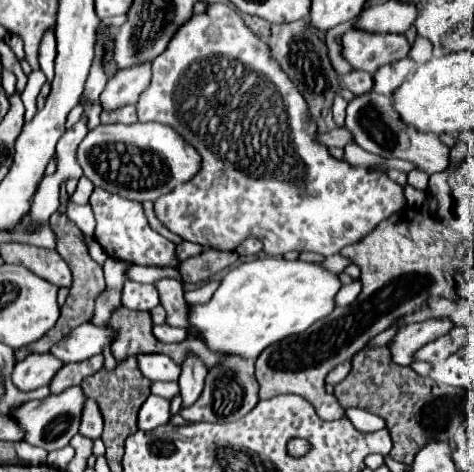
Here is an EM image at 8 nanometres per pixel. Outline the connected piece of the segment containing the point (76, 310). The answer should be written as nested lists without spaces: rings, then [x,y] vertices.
[[[54,212],[54,214],[50,216],[50,226],[52,226],[52,230],[56,232],[56,236],[60,238],[60,242],[58,242],[58,246],[56,246],[56,252],[58,252],[58,254],[66,260],[66,264],[70,266],[72,276],[74,276],[74,282],[72,282],[68,300],[66,300],[66,304],[62,306],[62,314],[60,314],[60,320],[56,322],[56,326],[54,326],[44,338],[36,340],[36,344],[30,344],[28,348],[16,350],[16,358],[18,358],[18,360],[26,358],[26,356],[32,354],[32,352],[48,352],[56,342],[60,342],[64,336],[68,336],[70,330],[74,330],[76,326],[92,320],[92,316],[94,316],[94,300],[96,300],[96,296],[98,296],[98,294],[102,292],[102,288],[104,288],[102,266],[96,264],[96,262],[90,258],[88,248],[82,244],[82,232],[80,232],[80,228],[76,228],[76,224],[72,224],[72,222],[70,222],[64,214],[60,214],[60,212]]]

